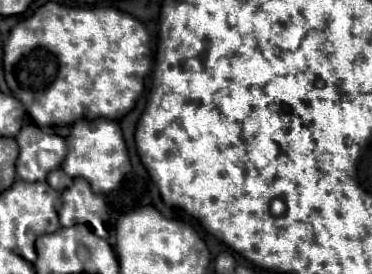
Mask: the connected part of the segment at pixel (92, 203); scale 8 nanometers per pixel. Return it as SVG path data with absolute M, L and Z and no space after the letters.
M76 178L70 188L62 192L62 206L58 210L62 226L90 224L94 233L106 239L109 228L109 208L100 194L94 194L90 184Z

